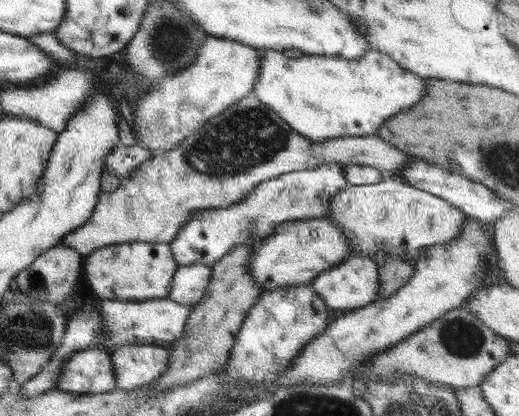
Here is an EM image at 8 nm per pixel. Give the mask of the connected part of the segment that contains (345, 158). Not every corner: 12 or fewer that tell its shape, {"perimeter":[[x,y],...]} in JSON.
{"perimeter":[[251,92],[145,157],[62,238],[168,244],[193,211],[338,162],[415,159],[376,134],[304,139]]}

